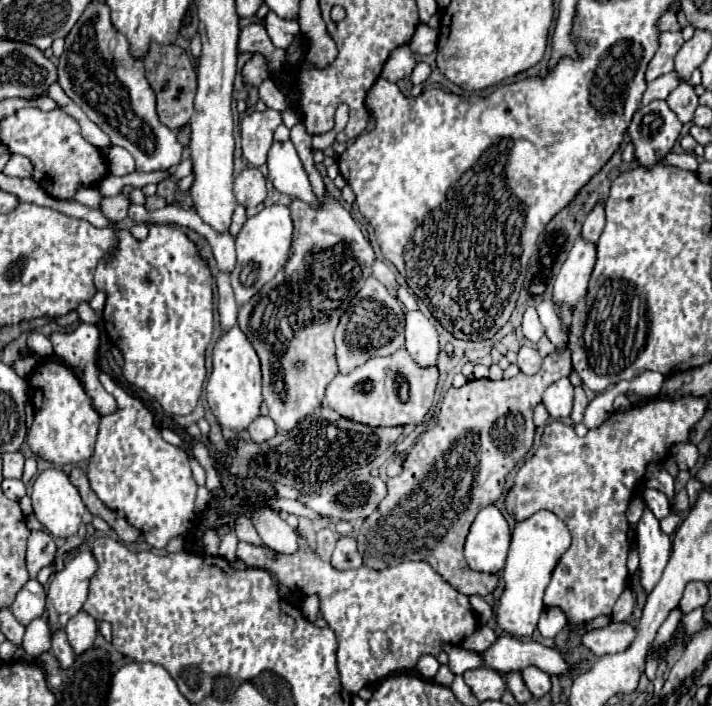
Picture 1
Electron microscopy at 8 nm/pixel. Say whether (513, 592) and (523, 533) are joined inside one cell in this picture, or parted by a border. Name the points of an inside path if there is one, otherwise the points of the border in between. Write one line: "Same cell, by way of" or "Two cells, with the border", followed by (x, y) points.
Same cell, by way of (524, 582)

